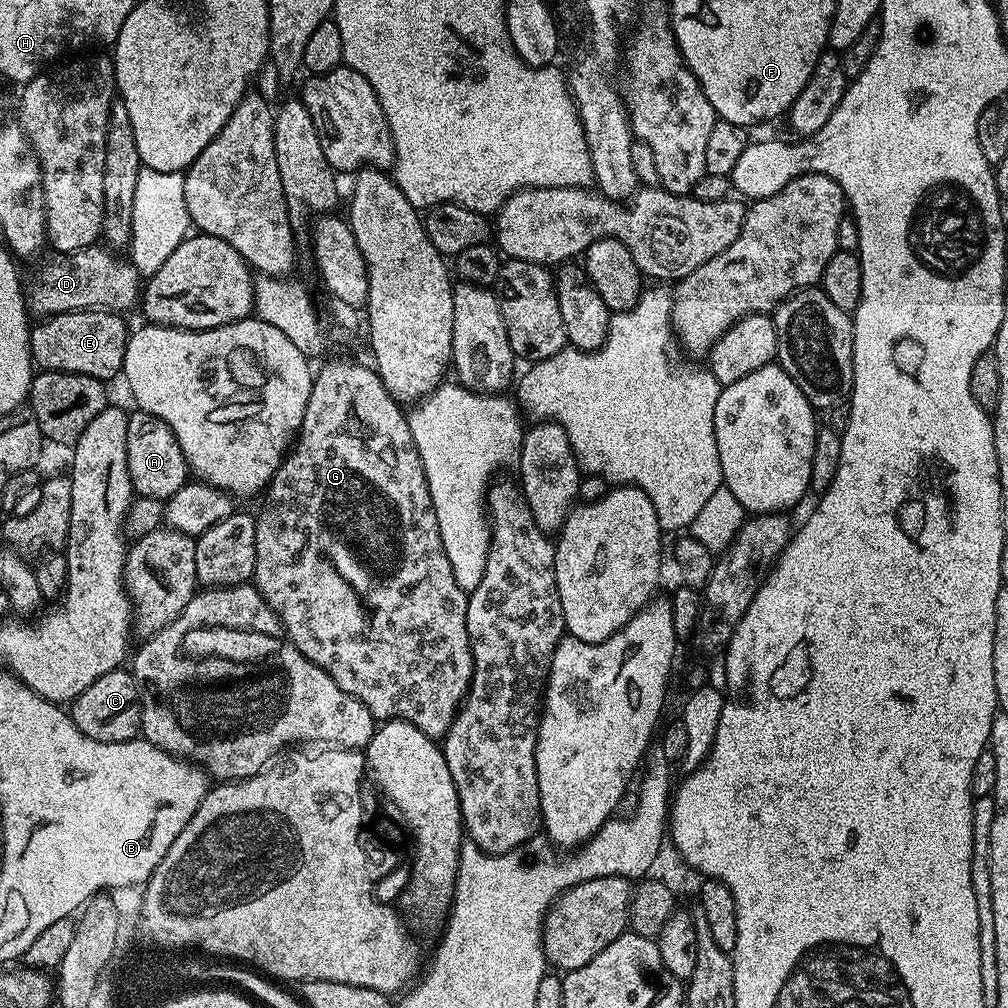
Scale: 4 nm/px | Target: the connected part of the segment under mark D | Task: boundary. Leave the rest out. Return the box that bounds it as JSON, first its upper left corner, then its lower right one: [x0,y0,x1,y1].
[23,246,142,318]

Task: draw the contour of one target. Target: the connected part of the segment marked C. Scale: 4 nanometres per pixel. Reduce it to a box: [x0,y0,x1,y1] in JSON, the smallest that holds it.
[70,667,143,742]

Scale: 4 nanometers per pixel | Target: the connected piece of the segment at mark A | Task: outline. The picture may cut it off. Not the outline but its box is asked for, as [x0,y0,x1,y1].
[126,411,190,502]

